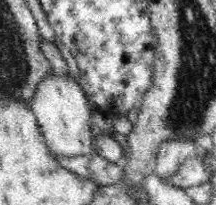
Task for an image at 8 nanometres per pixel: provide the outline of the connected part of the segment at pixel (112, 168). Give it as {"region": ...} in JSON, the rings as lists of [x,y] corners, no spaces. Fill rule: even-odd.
{"region":[[[97,152],[79,157],[67,157],[54,154],[55,159],[66,169],[82,178],[96,181],[101,186],[110,186],[122,182],[126,173],[121,163],[112,163]]]}

